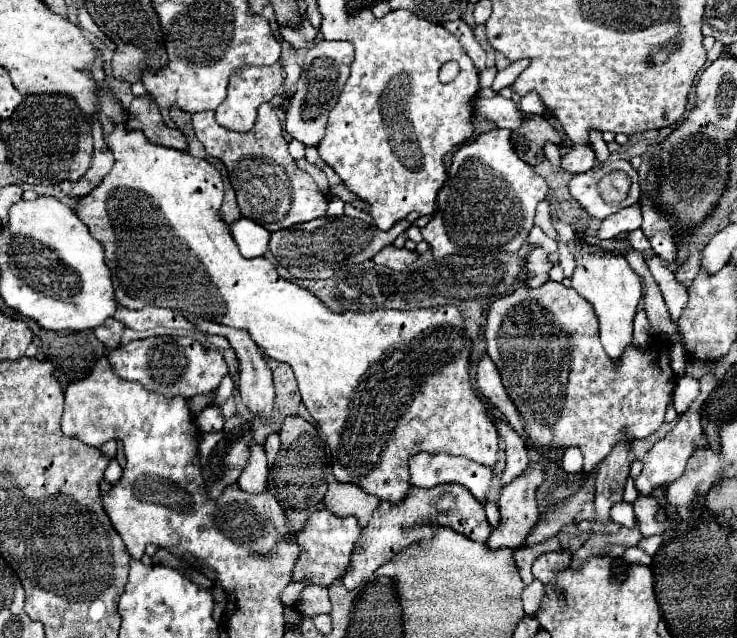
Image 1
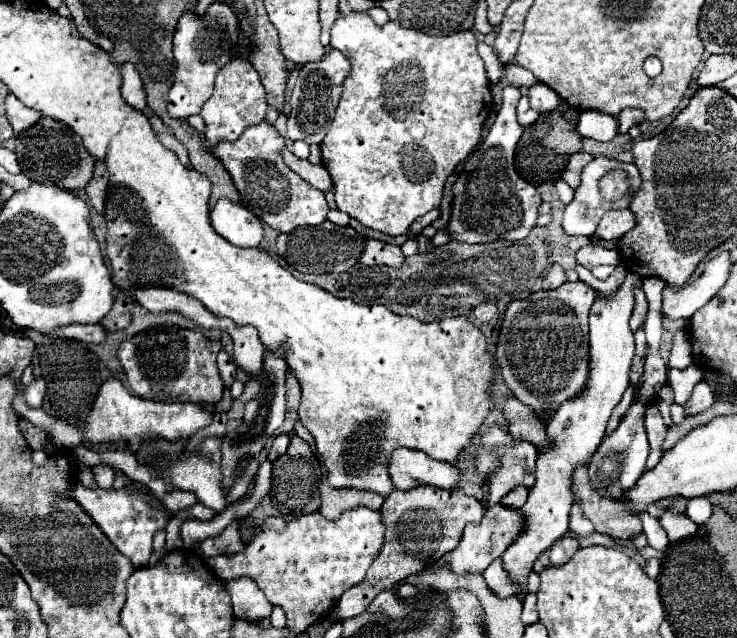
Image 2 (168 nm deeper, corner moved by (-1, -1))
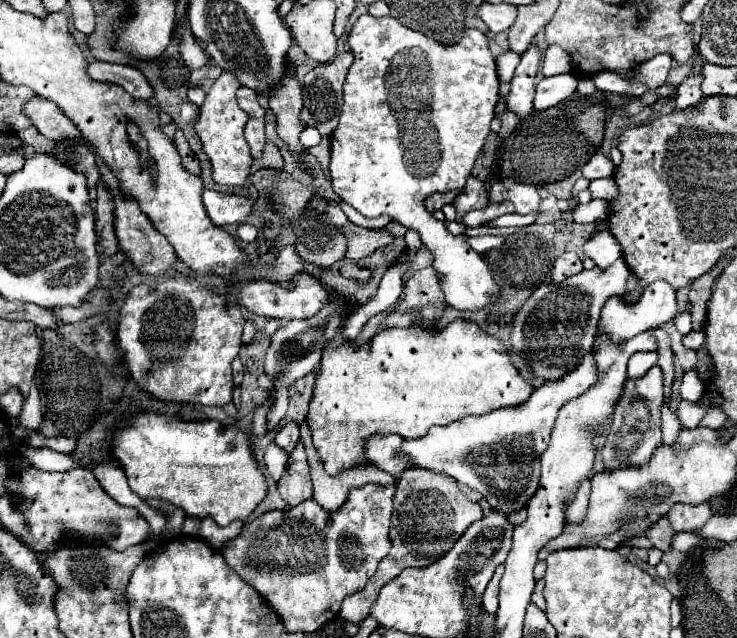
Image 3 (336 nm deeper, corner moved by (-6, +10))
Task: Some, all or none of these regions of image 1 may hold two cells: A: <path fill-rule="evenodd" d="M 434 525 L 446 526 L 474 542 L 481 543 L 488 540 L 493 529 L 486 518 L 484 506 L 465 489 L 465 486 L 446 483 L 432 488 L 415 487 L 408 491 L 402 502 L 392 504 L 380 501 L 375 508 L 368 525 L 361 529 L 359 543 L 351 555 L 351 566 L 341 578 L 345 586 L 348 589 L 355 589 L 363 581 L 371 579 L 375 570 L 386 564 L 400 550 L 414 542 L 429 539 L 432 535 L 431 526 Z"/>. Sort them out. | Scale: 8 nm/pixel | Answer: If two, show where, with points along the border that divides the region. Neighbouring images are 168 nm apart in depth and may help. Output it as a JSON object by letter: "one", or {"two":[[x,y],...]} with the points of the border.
{"A":"one"}

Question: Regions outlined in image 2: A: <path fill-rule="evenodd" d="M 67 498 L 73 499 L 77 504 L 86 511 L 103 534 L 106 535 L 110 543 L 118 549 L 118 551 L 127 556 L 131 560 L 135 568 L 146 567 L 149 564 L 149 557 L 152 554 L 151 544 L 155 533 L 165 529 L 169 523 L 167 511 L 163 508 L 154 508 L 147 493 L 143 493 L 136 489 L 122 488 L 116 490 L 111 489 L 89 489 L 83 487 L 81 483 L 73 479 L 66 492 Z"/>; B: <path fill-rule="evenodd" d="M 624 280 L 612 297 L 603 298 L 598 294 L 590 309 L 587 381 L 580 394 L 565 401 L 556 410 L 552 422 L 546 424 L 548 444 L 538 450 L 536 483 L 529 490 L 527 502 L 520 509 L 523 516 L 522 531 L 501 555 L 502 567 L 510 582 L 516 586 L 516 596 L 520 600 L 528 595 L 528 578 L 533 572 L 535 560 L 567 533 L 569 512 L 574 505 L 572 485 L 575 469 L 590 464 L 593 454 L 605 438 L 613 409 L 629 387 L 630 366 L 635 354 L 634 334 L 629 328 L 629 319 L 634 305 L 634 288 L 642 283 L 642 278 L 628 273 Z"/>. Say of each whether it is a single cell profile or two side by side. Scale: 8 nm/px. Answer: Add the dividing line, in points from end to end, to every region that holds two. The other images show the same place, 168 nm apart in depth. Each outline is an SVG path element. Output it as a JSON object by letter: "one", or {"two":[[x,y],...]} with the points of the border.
{"A":"one","B":"one"}

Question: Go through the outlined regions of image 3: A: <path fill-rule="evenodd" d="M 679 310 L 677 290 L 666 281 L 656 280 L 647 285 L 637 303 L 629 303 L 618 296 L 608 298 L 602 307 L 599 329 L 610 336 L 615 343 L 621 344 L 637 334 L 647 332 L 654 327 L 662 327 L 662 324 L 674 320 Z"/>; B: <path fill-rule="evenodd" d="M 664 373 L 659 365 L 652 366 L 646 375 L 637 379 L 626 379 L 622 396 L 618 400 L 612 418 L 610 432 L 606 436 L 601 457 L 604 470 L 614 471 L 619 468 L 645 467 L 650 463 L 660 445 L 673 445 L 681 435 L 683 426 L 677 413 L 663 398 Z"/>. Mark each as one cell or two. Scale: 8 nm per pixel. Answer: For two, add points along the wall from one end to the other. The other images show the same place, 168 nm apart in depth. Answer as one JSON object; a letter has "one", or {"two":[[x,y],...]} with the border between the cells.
{"A":"one","B":{"two":[[664,404],[660,408],[660,438],[662,444]]}}

